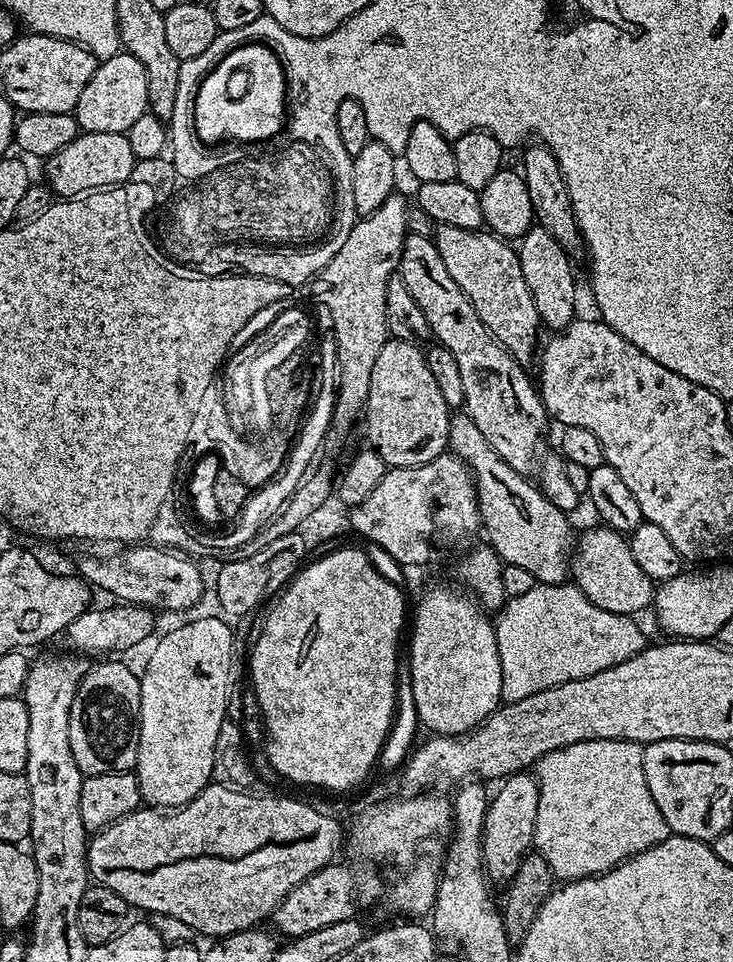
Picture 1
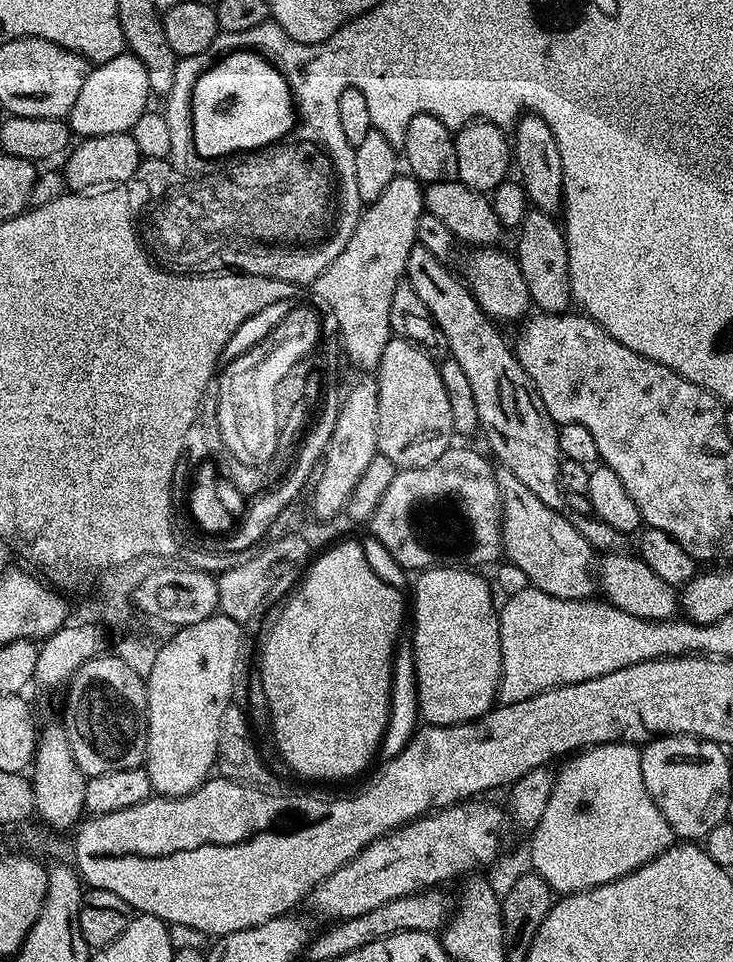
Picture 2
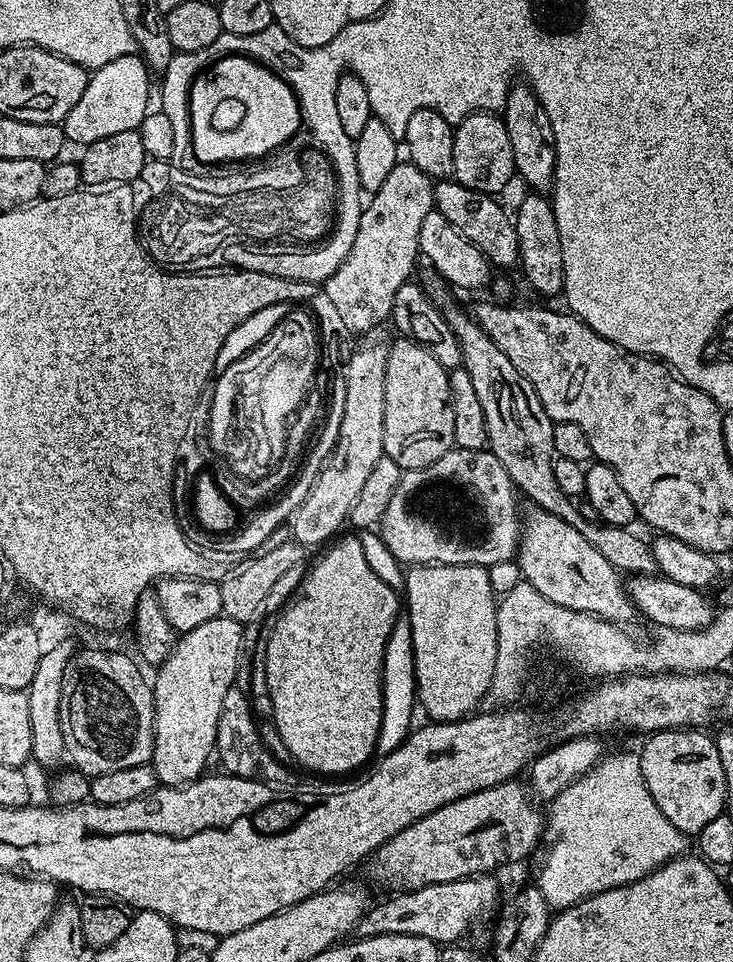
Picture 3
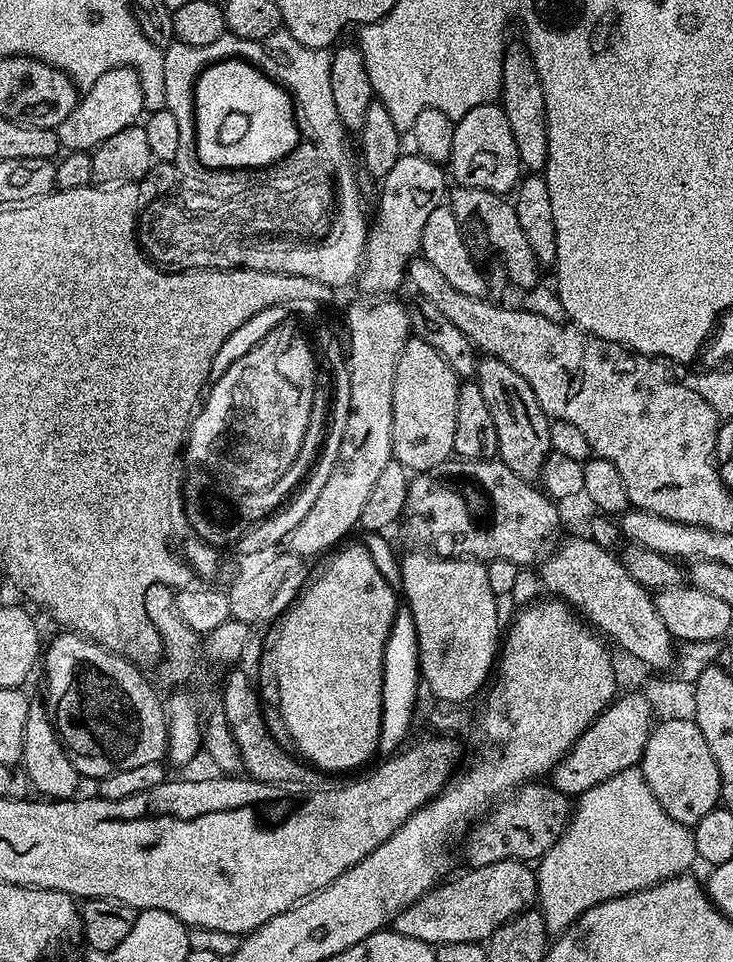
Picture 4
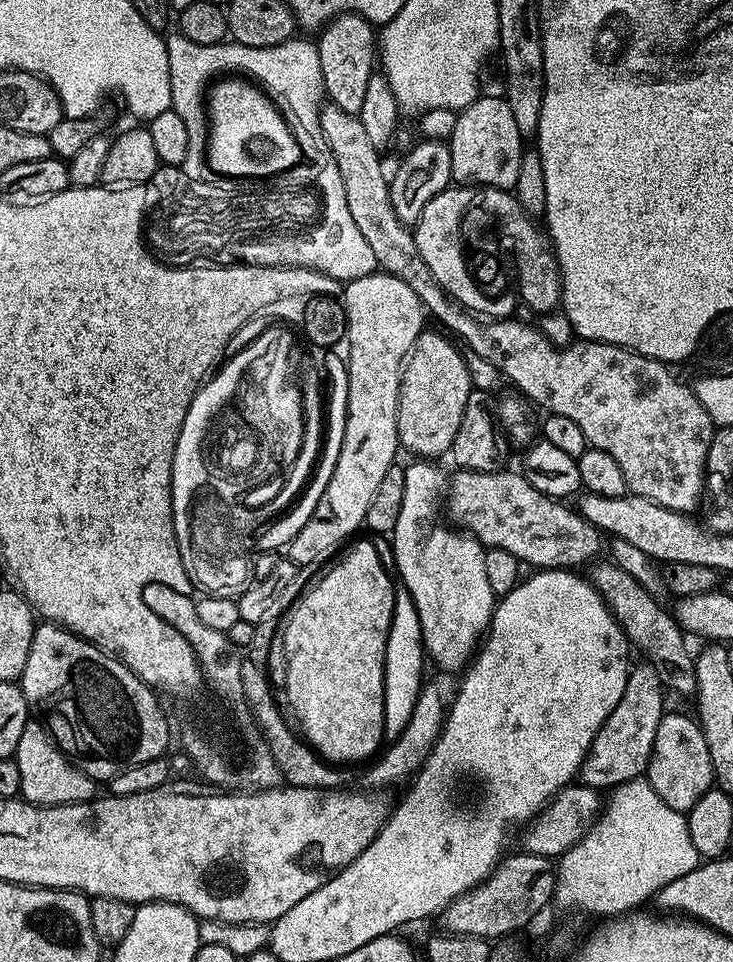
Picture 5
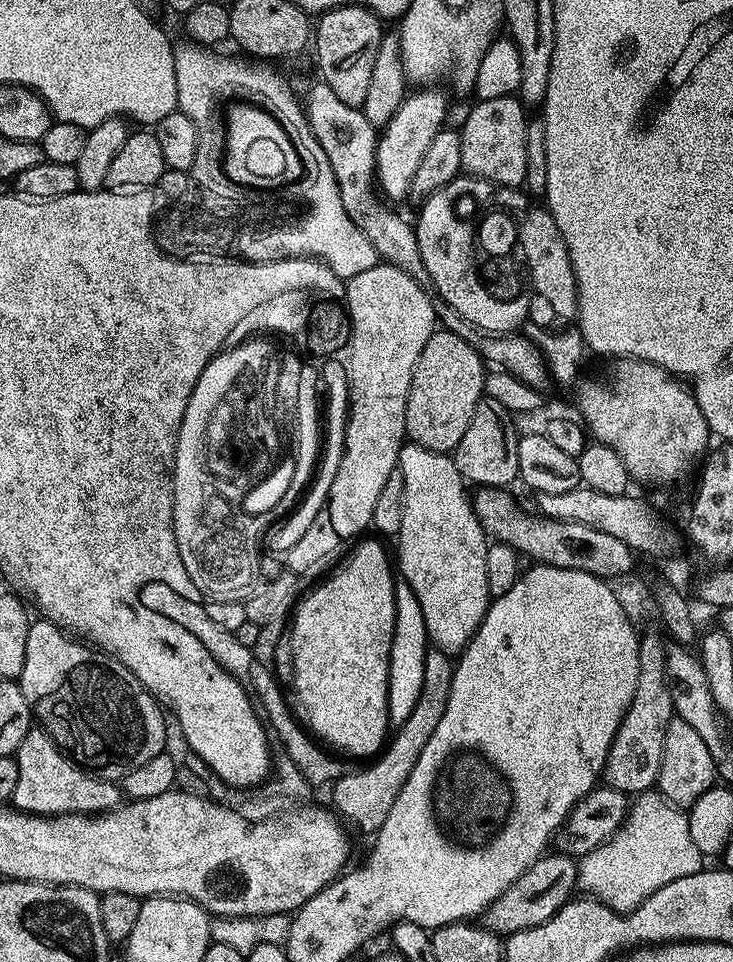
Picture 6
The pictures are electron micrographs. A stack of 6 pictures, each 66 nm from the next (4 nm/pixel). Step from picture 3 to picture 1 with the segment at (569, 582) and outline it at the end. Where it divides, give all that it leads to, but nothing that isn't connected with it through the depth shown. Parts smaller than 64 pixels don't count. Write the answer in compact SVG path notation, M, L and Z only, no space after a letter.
M460 410L452 416L448 448L451 455L457 456L472 472L472 481L476 483L476 499L480 501L480 522L486 532L488 528L487 543L496 551L501 560L505 564L530 570L530 574L535 576L537 583L563 583L567 579L570 568L569 552L572 546L569 515L558 510L533 481L532 483L528 481L523 473L514 470L502 459L498 450L494 450L494 446L490 446L490 442L486 442L482 430L478 430L478 426L474 426L467 411Z

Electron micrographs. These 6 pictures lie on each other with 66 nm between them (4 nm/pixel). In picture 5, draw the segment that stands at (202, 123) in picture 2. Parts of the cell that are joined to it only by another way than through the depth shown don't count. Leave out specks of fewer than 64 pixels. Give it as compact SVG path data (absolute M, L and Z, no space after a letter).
M240 67L220 68L217 70L216 74L211 74L203 78L206 86L211 86L206 92L206 103L203 103L201 109L199 110L199 112L207 115L207 141L206 147L203 149L203 159L206 161L207 167L210 166L213 168L214 171L212 172L215 173L217 177L247 178L246 176L260 176L256 178L267 178L269 176L275 176L276 173L280 172L280 152L288 152L288 148L302 148L302 144L298 139L297 133L295 131L292 133L291 130L288 129L287 122L284 121L285 113L283 111L280 113L279 110L276 109L275 102L277 103L277 101L273 99L273 97L269 95L269 93L265 91L259 83L256 83L256 81L259 80L260 75L251 71L245 72L244 68Z

